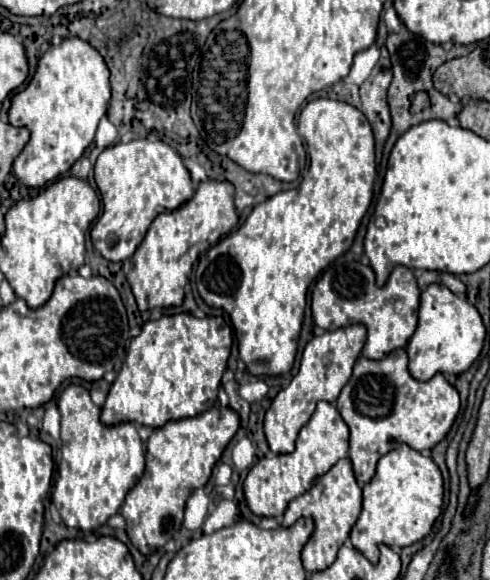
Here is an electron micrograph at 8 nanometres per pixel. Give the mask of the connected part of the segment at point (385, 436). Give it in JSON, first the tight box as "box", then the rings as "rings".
{"box":[337,348,459,486],"rings":[[[403,348],[383,360],[361,356],[355,362],[351,380],[337,398],[337,410],[351,430],[349,458],[359,486],[365,486],[375,476],[379,458],[391,452],[395,442],[407,444],[417,452],[431,450],[449,434],[459,414],[459,394],[445,376],[435,374],[431,380],[419,382],[409,374],[407,362],[409,358]]]}

